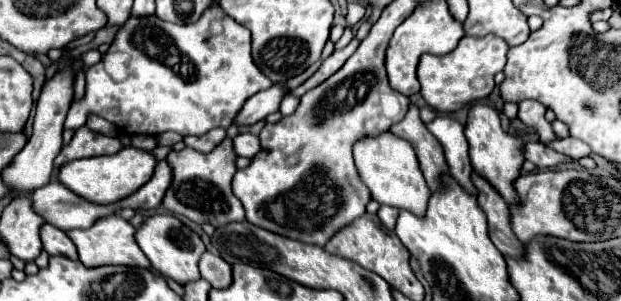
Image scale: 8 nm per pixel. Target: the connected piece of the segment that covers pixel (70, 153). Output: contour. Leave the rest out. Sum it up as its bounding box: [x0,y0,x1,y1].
[55,125,123,171]

